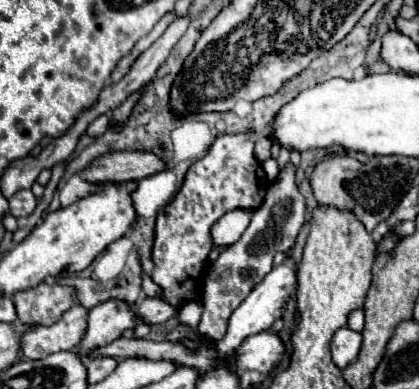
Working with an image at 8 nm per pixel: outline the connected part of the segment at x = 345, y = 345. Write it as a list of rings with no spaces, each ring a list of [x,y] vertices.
[[[341,327],[333,333],[333,343],[331,343],[331,355],[333,363],[339,369],[345,369],[349,363],[353,363],[359,355],[361,349],[361,335],[349,327]]]

